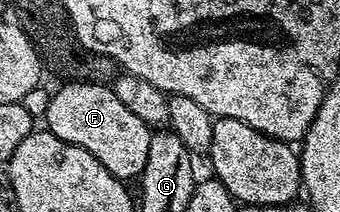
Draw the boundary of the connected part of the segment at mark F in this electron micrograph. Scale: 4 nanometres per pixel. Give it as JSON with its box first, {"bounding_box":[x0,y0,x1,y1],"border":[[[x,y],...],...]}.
{"bounding_box":[42,81,153,183],"border":[[[69,81],[61,86],[60,90],[52,93],[50,107],[42,119],[43,124],[48,124],[45,125],[47,132],[66,143],[90,151],[90,155],[94,155],[94,159],[98,159],[98,163],[102,163],[102,167],[110,171],[110,175],[120,178],[121,181],[128,183],[131,182],[131,177],[132,180],[139,178],[141,171],[146,167],[146,154],[150,151],[150,139],[153,135],[150,126],[142,123],[142,119],[138,119],[134,111],[125,107],[109,86],[95,85],[89,81]]]}

